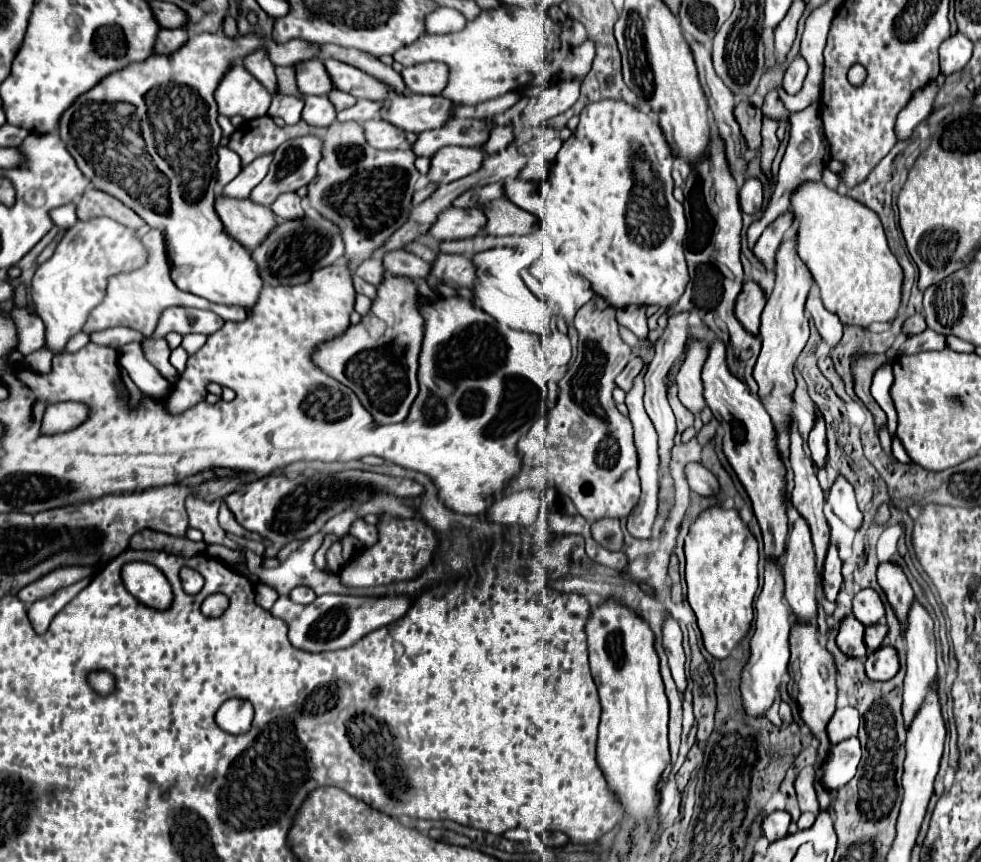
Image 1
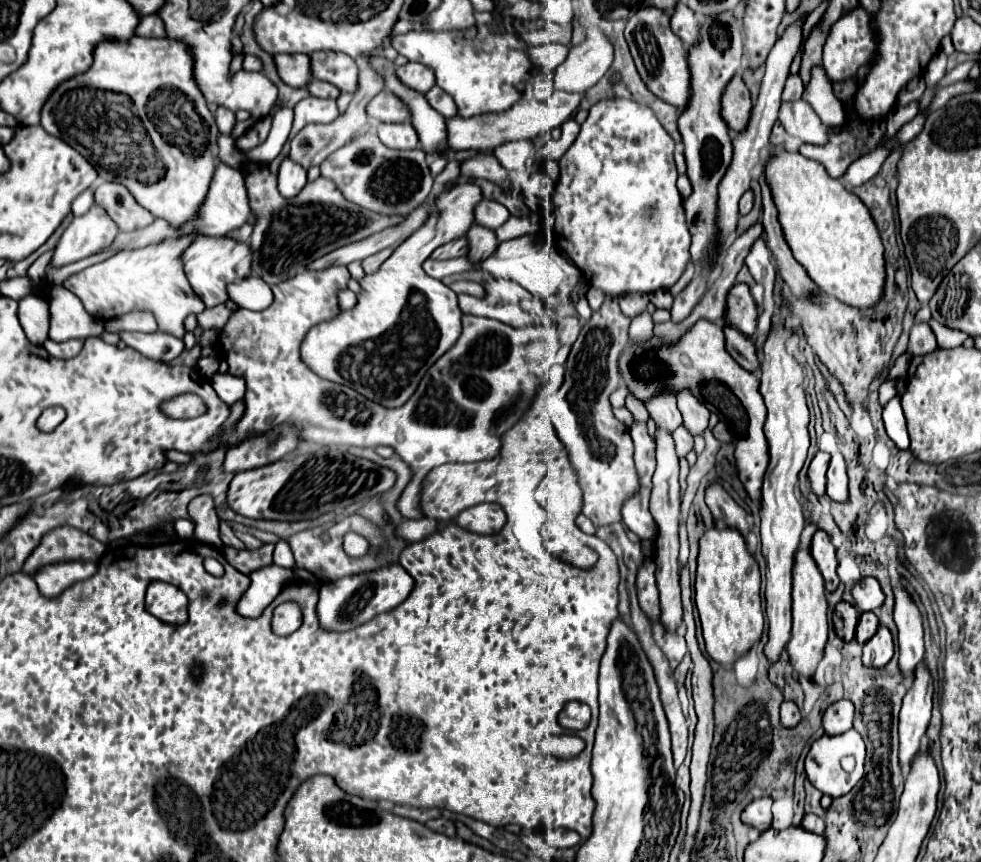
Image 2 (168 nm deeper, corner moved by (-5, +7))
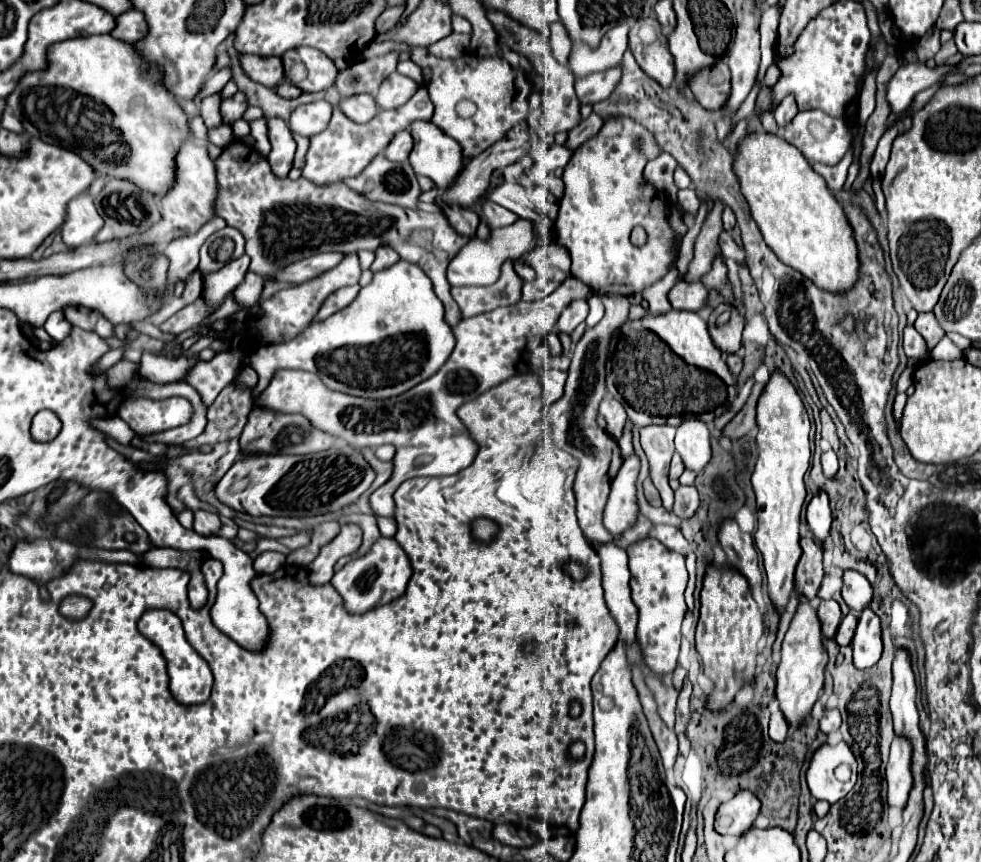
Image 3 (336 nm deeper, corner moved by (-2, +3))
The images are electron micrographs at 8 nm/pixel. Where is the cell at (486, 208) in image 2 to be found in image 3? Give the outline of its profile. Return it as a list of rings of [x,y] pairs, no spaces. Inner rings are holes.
[[[483,201],[483,205],[479,207],[479,217],[491,229],[501,229],[501,227],[517,221],[515,213],[509,213],[509,209],[505,209],[501,205],[493,205],[491,201]]]

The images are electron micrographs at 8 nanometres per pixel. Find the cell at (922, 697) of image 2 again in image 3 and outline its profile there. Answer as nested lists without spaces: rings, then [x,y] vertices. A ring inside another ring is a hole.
[[[897,735],[891,743],[891,755],[887,763],[887,785],[889,785],[889,797],[887,803],[893,807],[905,807],[909,791],[913,789],[913,745],[909,737]]]

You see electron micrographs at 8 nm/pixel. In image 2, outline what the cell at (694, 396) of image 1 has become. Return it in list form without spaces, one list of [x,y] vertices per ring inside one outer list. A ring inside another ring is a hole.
[[[682,391],[678,395],[678,407],[682,413],[682,425],[696,437],[702,435],[708,427],[708,417],[710,411],[690,393],[690,391]]]

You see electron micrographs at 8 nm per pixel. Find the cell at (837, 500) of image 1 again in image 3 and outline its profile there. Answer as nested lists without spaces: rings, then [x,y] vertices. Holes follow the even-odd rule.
[[[827,451],[827,453],[823,453],[823,455],[821,455],[821,465],[823,465],[823,475],[825,475],[827,479],[835,479],[837,469],[839,469],[835,451]]]

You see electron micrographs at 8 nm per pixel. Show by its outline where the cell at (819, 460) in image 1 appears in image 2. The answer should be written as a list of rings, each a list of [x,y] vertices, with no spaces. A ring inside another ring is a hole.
[[[818,451],[808,467],[808,479],[812,483],[812,491],[816,497],[822,497],[826,493],[826,469],[828,469],[830,455]]]

